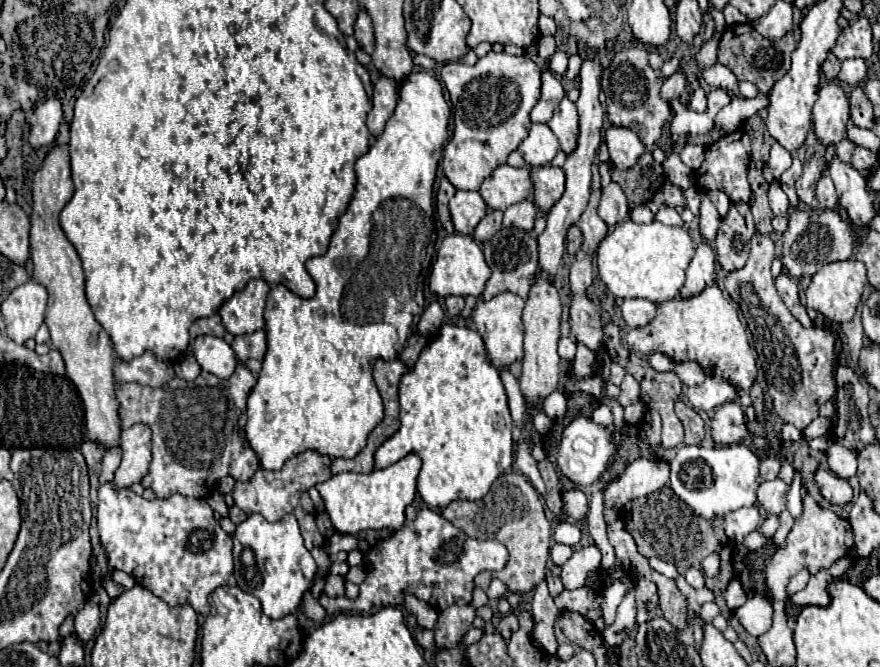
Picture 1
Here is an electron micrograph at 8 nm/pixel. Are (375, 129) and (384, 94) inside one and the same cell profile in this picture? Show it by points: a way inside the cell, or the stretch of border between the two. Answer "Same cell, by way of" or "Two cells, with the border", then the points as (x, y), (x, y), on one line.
Same cell, by way of (378, 103)

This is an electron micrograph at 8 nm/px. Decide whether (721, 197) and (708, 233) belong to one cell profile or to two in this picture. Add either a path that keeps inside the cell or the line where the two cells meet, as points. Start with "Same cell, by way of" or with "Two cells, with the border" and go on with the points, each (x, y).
Two cells, with the border (706, 193), (706, 195), (709, 196), (711, 202), (713, 202), (715, 208), (717, 208), (718, 213), (722, 217)

